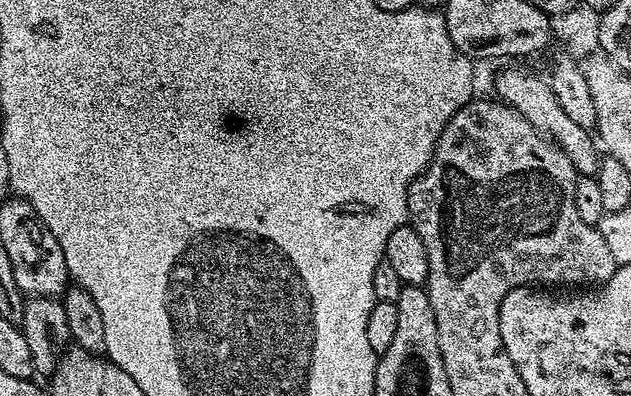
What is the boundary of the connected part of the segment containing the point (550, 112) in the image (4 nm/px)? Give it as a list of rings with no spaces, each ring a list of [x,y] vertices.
[[[505,69],[497,77],[497,93],[496,96],[502,105],[510,105],[515,111],[519,111],[539,132],[557,142],[567,155],[567,159],[571,159],[573,168],[578,174],[596,174],[599,149],[595,144],[594,134],[590,130],[579,127],[579,123],[574,123],[563,111],[563,107],[559,107],[559,99],[555,99],[555,91],[551,91],[548,80],[544,76],[536,77],[535,74],[524,73],[521,69]]]

